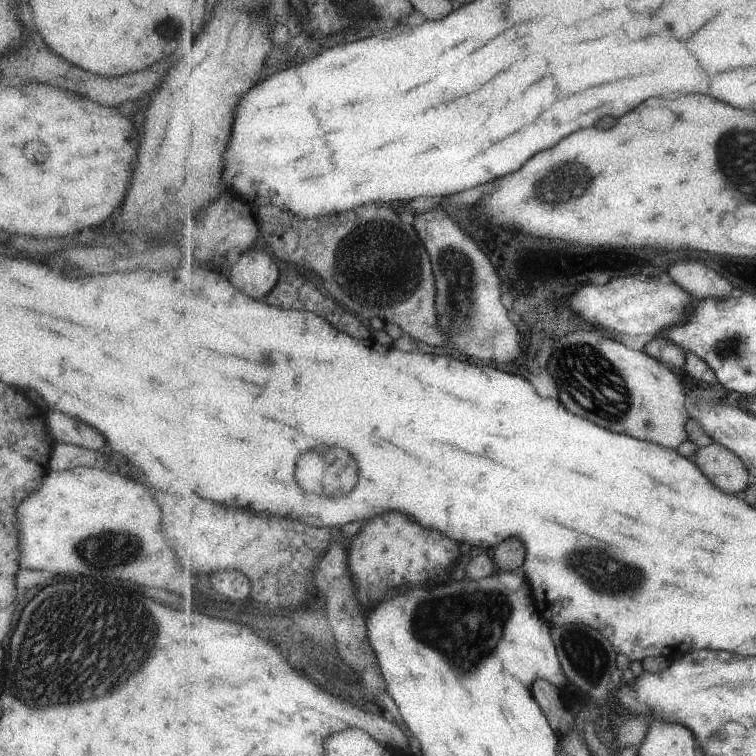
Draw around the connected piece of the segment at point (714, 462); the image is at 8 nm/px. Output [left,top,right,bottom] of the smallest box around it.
[695,443,751,494]

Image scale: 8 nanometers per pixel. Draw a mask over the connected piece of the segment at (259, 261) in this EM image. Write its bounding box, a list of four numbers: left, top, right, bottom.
[231,246,281,300]

